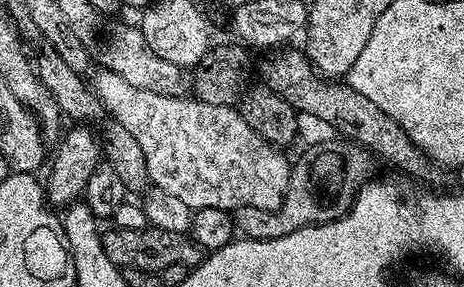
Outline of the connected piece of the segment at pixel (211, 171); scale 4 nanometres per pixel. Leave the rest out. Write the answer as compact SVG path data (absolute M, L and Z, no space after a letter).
M102 71L98 77L98 85L96 84L96 92L99 101L102 103L103 110L114 120L120 123L120 127L124 127L132 136L136 138L136 143L140 143L140 148L144 151L144 163L148 163L148 175L150 181L157 188L168 191L168 195L176 195L176 199L188 203L191 210L200 207L220 207L221 209L233 210L240 205L248 207L260 207L261 209L279 209L282 206L282 200L286 198L286 192L290 186L290 170L292 168L291 158L286 158L281 148L272 145L261 137L257 131L248 125L241 112L234 105L213 105L212 103L204 103L195 99L193 96L185 95L173 97L168 94L157 94L156 91L148 91L141 87L134 87L127 80L122 79L120 75L109 71Z

